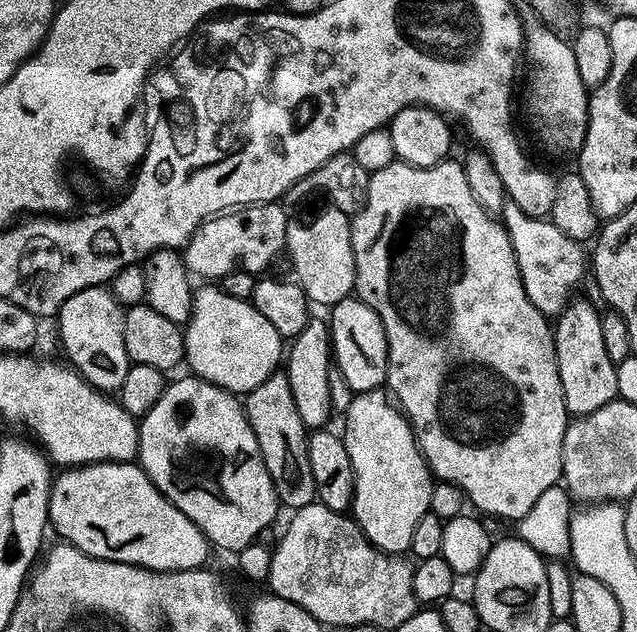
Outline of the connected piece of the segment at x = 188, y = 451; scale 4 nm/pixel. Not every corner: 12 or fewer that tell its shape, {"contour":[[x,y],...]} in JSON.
{"contour":[[168,381],[137,462],[212,547],[281,510],[244,403]]}

